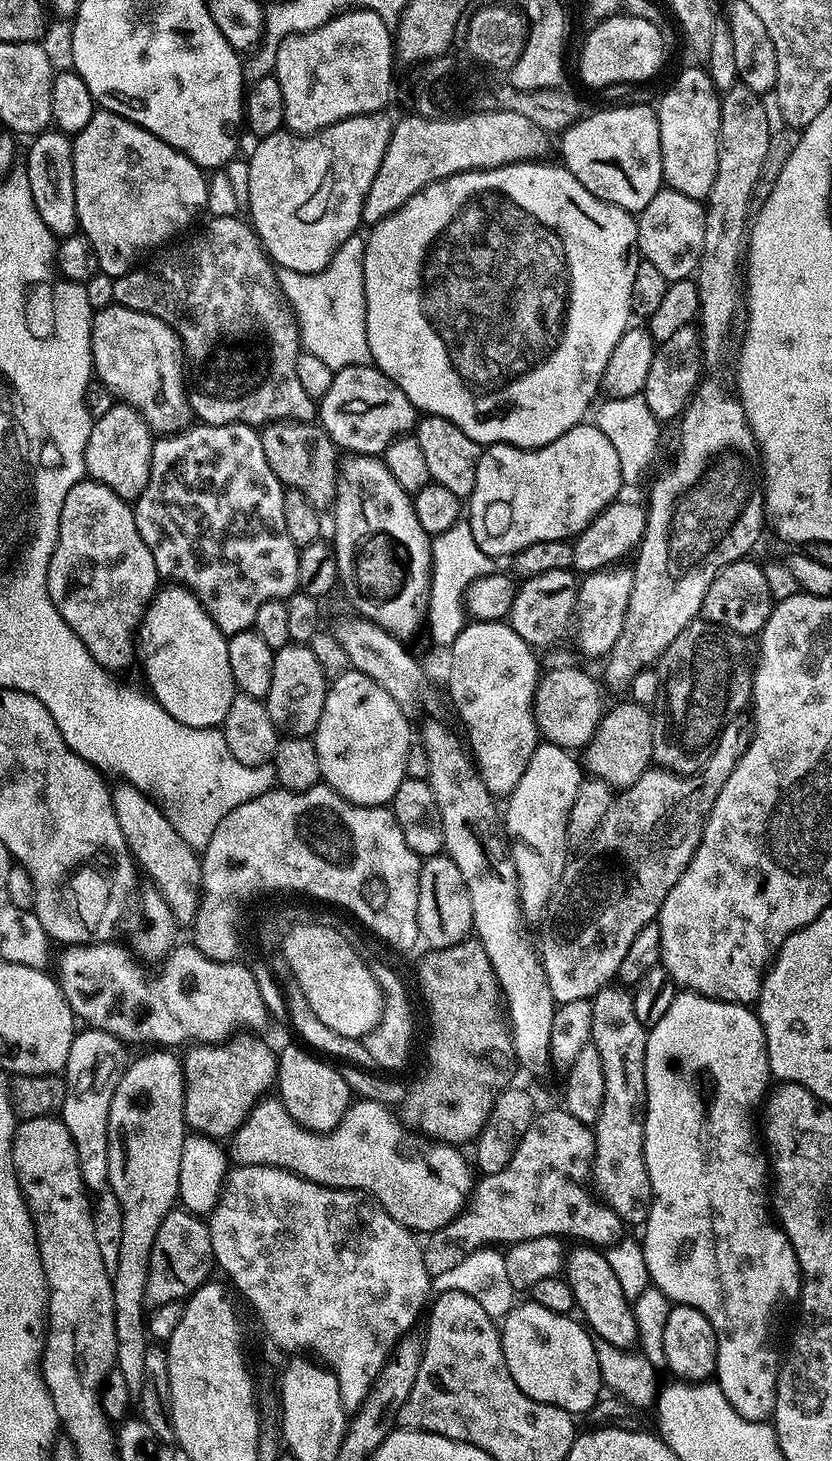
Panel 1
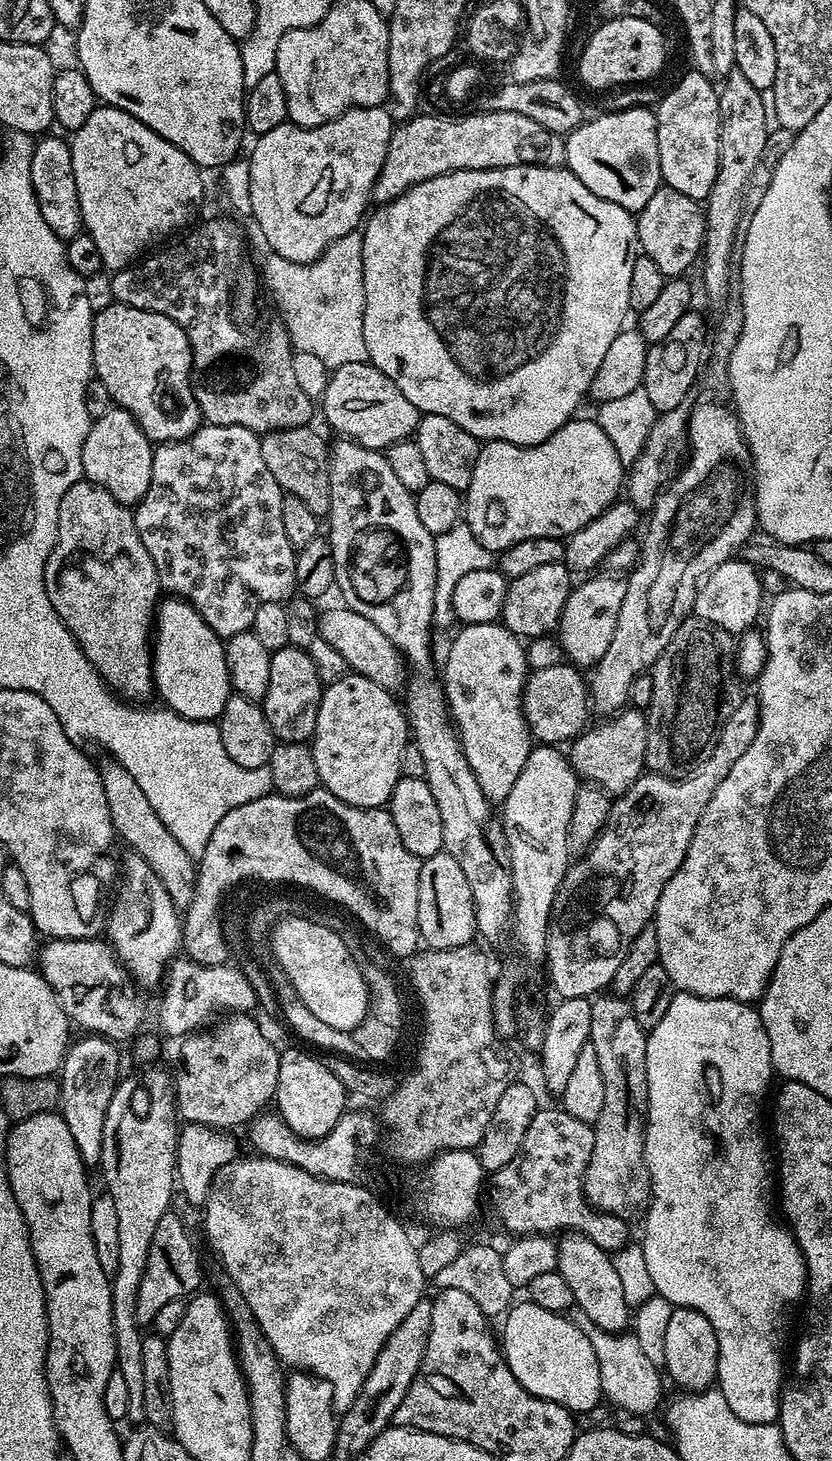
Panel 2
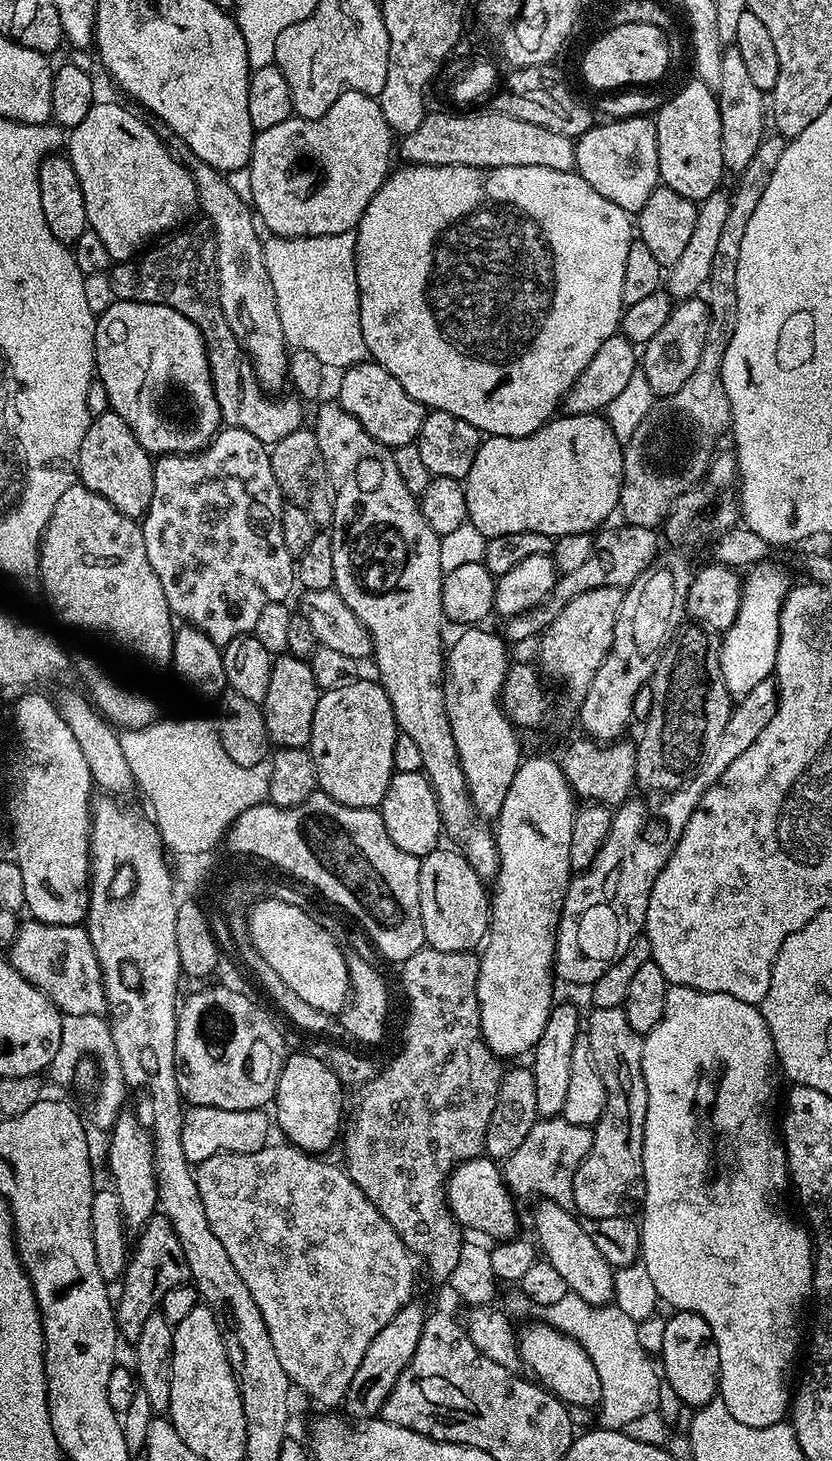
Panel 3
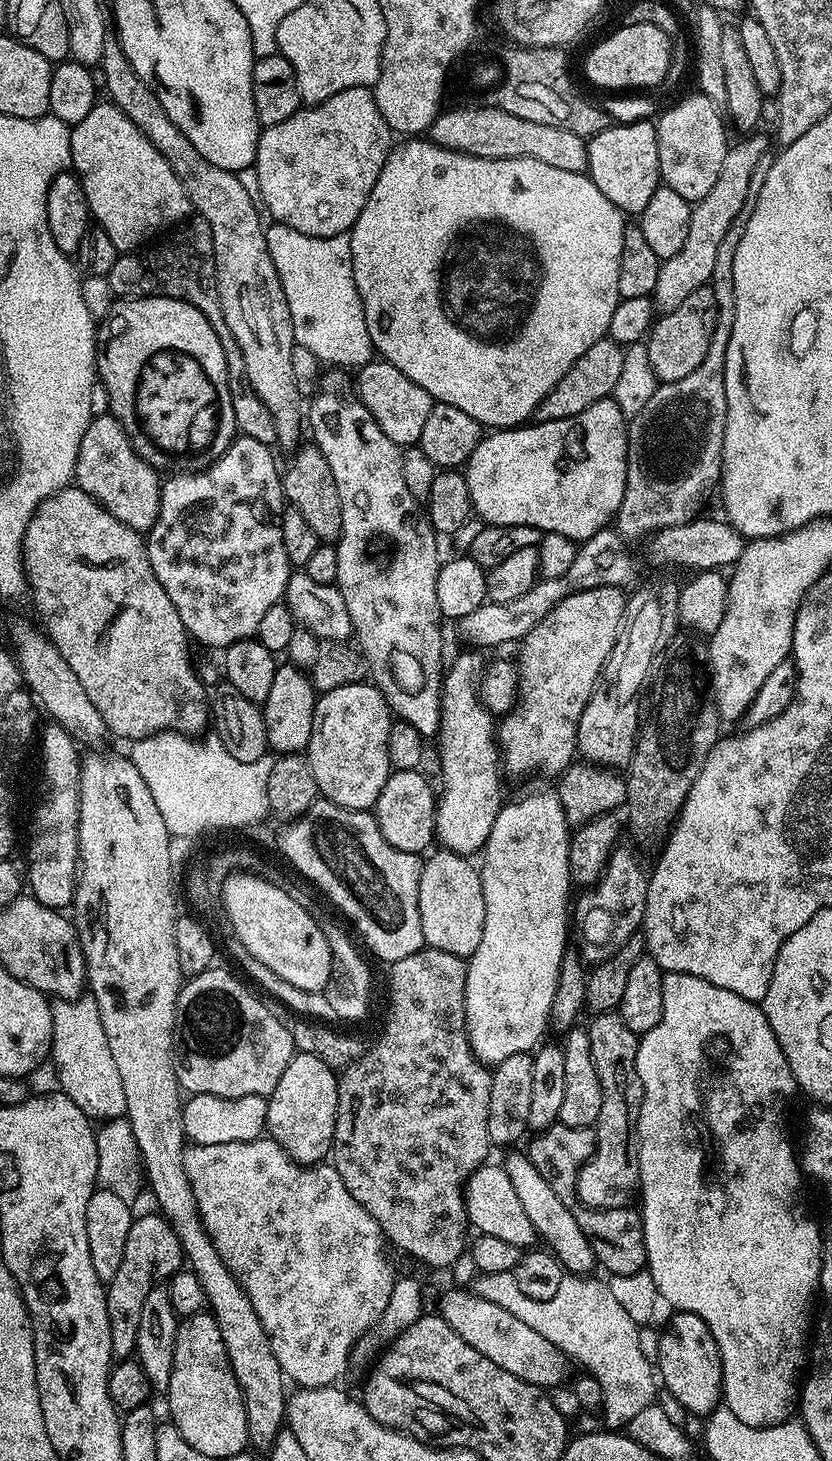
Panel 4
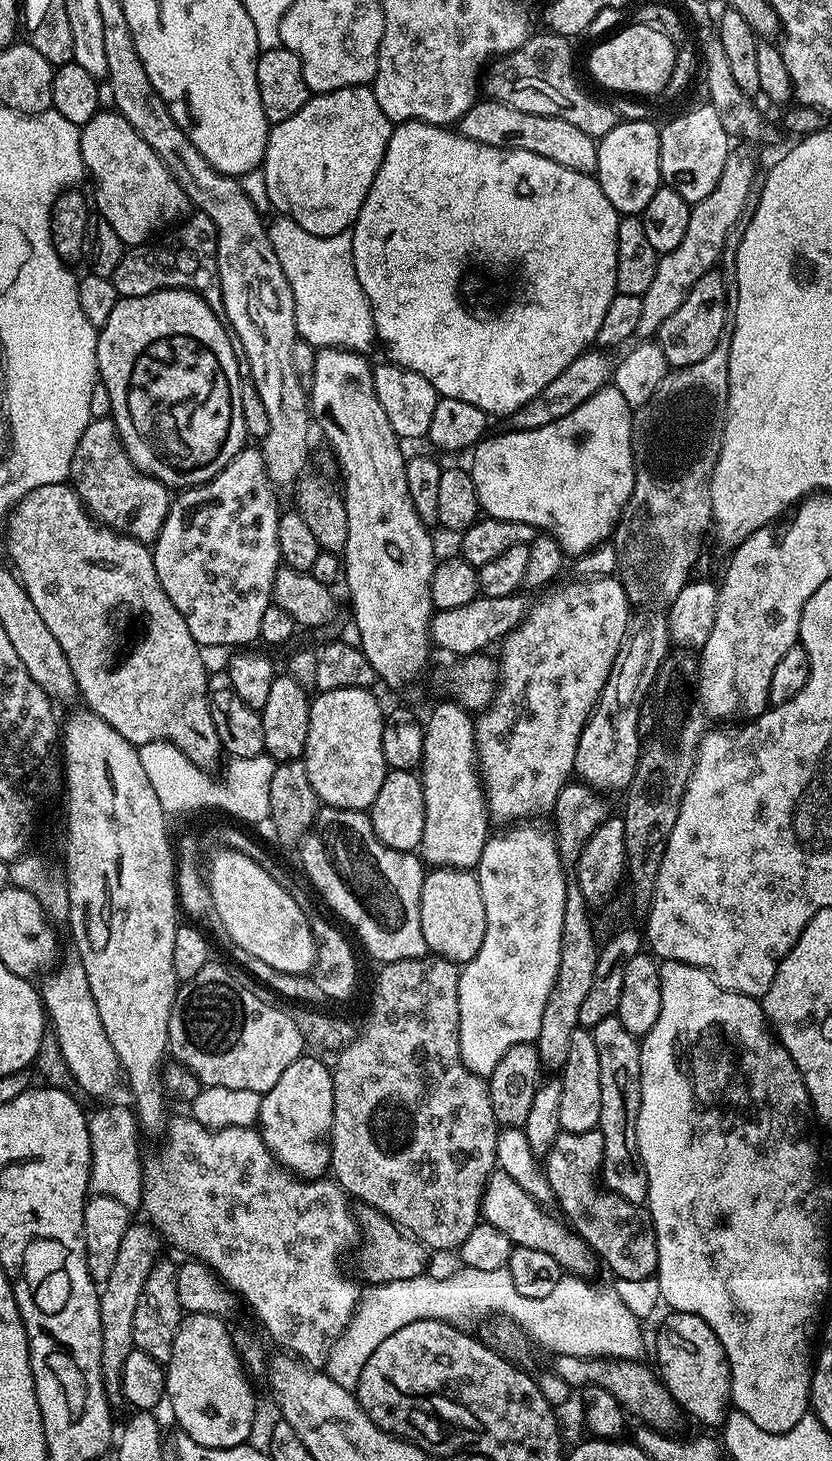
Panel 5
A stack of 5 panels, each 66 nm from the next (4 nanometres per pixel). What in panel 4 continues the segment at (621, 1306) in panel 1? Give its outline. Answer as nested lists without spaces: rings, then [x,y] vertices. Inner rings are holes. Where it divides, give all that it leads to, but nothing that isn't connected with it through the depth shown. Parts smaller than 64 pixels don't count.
[[[512,1150],[502,1166],[506,1174],[510,1174],[510,1182],[514,1185],[514,1190],[518,1193],[518,1199],[526,1209],[526,1218],[536,1230],[536,1235],[541,1241],[545,1240],[547,1251],[551,1252],[560,1261],[565,1273],[568,1274],[592,1274],[597,1271],[598,1261],[586,1234],[582,1234],[577,1213],[571,1212],[569,1205],[551,1189],[550,1183],[535,1168],[528,1154]]]

